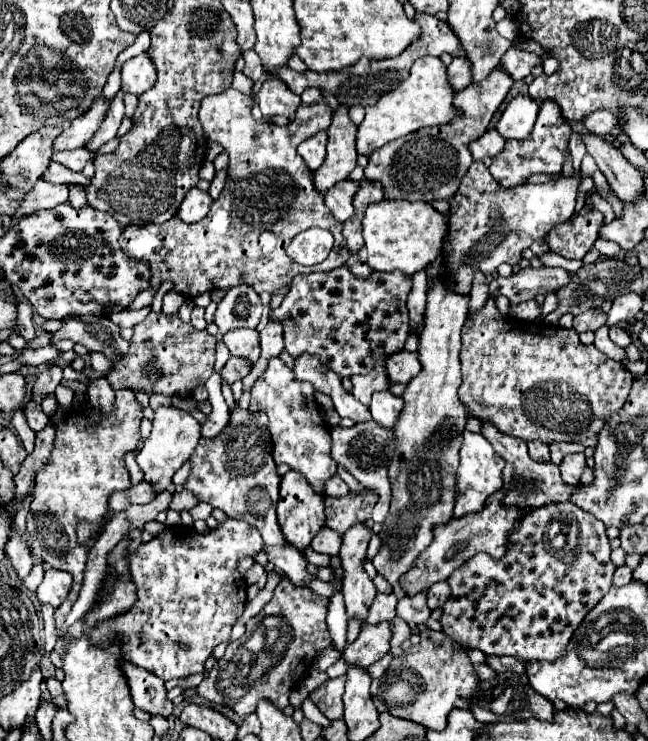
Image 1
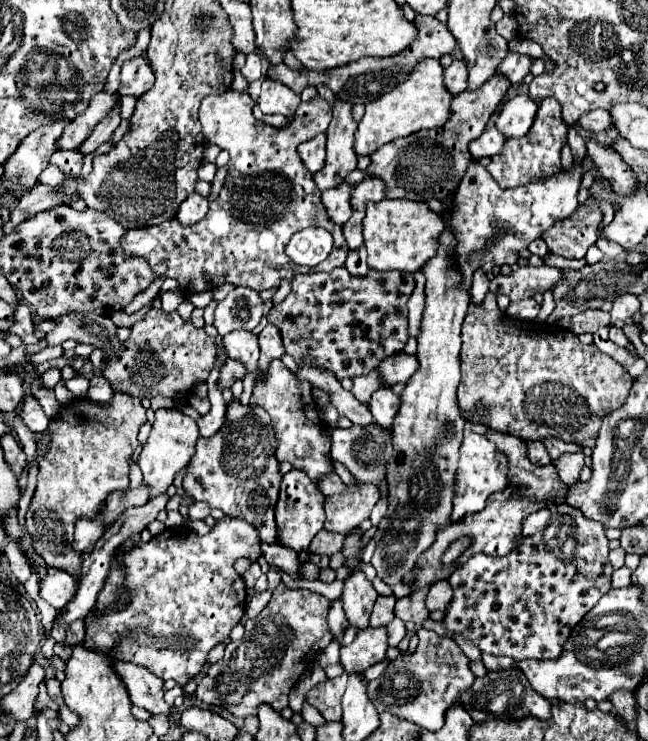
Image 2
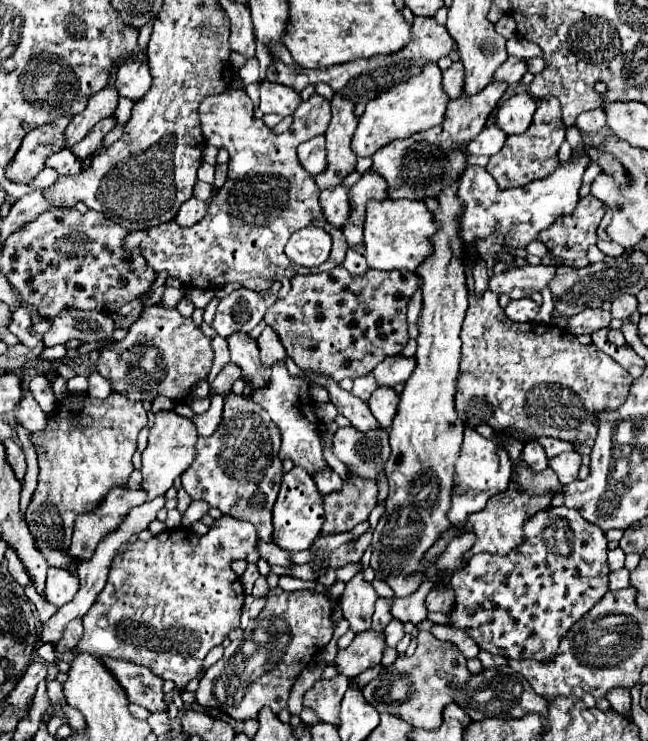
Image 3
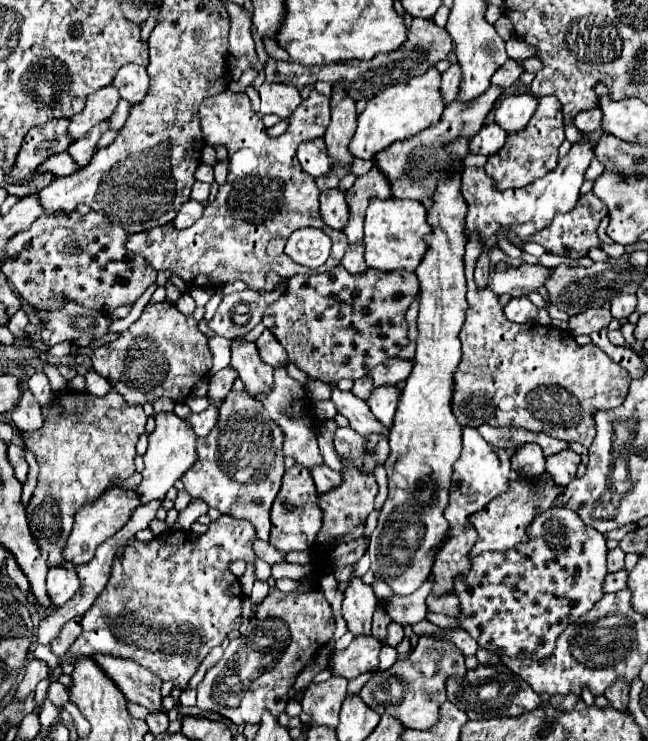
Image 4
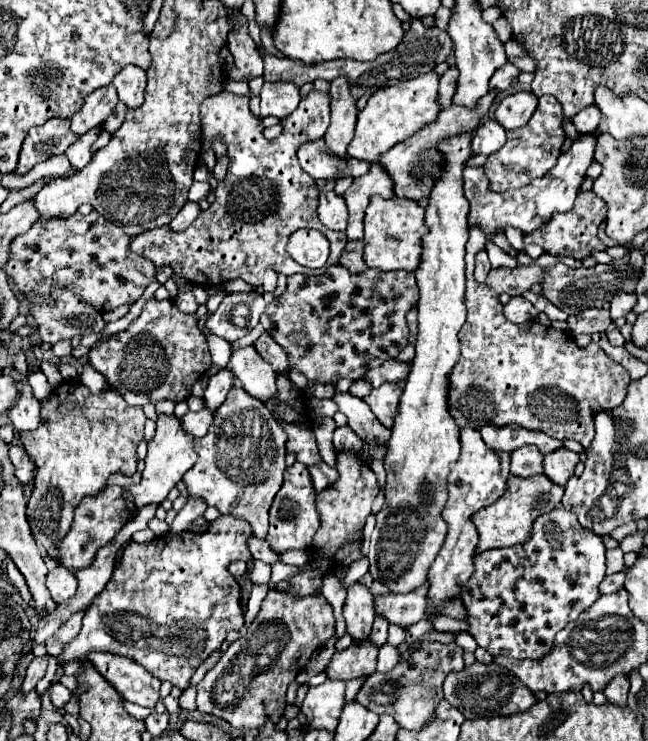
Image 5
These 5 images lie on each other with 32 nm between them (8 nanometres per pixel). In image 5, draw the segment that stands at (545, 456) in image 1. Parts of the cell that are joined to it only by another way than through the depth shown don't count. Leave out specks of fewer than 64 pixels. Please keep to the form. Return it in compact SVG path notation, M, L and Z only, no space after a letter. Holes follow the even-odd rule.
M522 446L512 452L512 466L510 472L522 478L542 474L542 452L536 446Z

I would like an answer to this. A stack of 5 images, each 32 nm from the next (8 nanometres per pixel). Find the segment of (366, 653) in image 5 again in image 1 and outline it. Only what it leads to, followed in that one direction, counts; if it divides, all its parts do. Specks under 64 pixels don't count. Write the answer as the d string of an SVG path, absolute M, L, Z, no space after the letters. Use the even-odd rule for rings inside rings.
M366 622L358 638L350 646L346 646L344 658L348 664L358 664L366 668L388 654L390 638L392 638L390 622L378 622L378 626L372 626Z

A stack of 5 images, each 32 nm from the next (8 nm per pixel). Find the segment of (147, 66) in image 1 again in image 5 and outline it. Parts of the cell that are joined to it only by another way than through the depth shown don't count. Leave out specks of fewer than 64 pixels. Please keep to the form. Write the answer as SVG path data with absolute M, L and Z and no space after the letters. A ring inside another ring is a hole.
M126 66L114 76L114 86L118 90L118 98L128 108L136 108L144 102L146 72L140 66Z

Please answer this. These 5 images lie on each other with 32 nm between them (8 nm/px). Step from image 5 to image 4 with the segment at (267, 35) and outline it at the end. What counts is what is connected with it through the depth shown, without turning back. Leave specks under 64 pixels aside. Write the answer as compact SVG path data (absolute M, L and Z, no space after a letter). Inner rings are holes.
M266 38L263 40L263 42L270 57L284 61L290 60L288 53L281 48L274 39Z

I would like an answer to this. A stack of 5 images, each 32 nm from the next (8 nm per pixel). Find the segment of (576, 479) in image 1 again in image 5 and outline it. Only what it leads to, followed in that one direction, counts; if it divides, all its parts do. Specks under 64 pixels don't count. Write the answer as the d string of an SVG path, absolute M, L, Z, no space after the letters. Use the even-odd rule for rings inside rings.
M566 448L556 450L548 456L544 456L544 474L548 474L548 478L552 482L558 482L560 486L566 486L568 478L574 476L574 468L580 462L576 452L570 452Z

